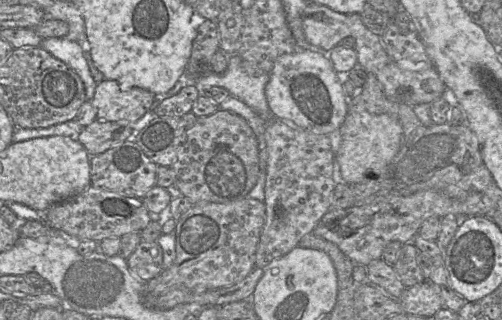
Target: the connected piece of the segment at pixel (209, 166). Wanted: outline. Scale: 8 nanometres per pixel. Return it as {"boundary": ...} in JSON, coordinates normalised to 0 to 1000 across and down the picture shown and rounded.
{"boundary":[[[434,341],[416,363],[394,369],[388,388],[369,409],[343,528],[349,541],[345,588],[373,616],[382,638],[454,634],[482,622],[496,609],[514,563],[518,528],[512,431],[488,372],[458,347]]]}

